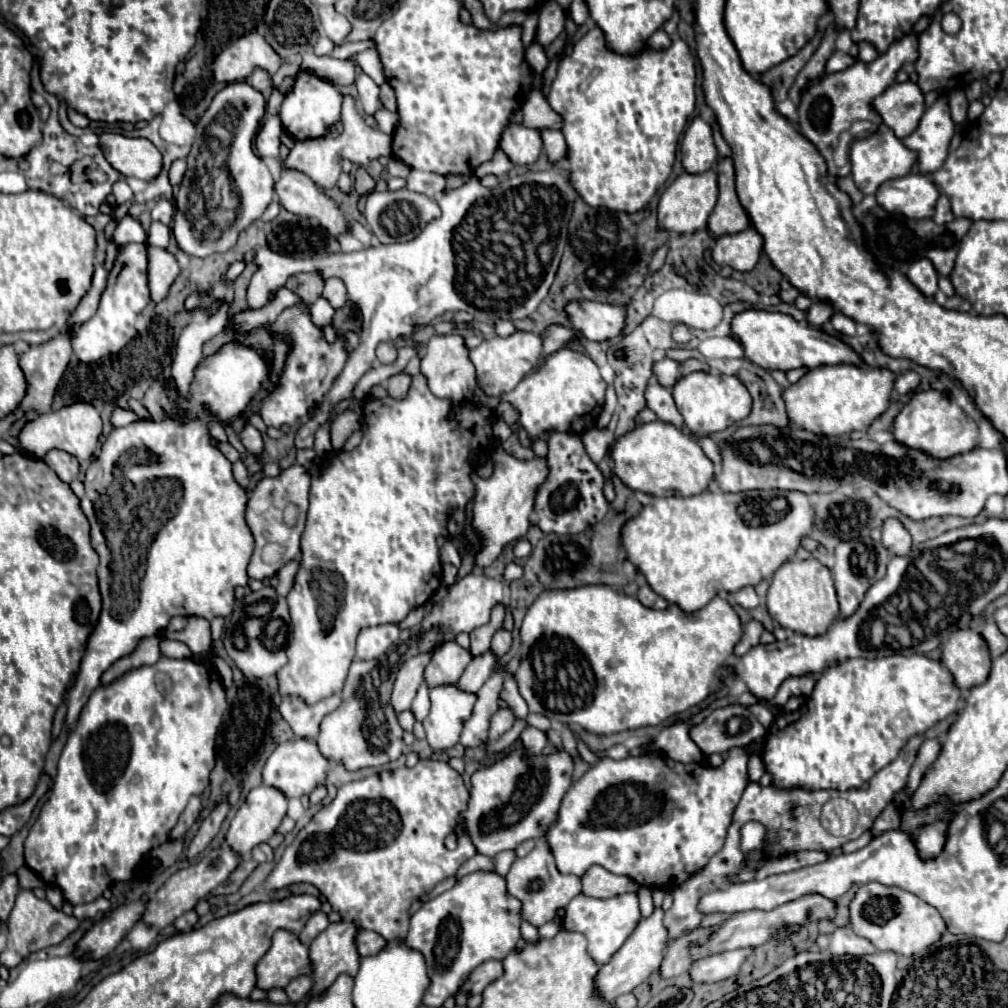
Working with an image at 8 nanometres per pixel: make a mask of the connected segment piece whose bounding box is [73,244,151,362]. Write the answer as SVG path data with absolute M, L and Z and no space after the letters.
M125 244L119 248L113 270L107 278L107 288L101 296L99 308L93 318L89 318L73 340L73 352L81 362L95 362L103 356L117 354L127 346L135 336L135 322L143 308L151 302L149 298L149 280L147 280L147 244Z

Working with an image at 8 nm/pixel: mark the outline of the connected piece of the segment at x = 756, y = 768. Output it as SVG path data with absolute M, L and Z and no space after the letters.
M753 754L753 756L749 758L747 768L749 768L749 780L759 780L759 778L763 776L763 772L765 772L763 760L761 760L757 754Z

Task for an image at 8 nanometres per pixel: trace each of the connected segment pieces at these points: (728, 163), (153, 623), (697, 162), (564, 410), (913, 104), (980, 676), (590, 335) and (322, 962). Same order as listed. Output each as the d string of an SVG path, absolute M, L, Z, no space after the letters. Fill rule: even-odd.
M719 158L717 182L719 182L719 198L715 210L709 216L707 228L715 236L735 234L749 228L749 216L739 204L739 198L735 194L735 170L731 158Z
M237 342L233 344L227 344L223 346L217 354L213 354L211 358L207 360L201 360L201 364L197 366L195 370L195 378L191 382L191 402L185 402L183 398L177 398L177 420L163 420L163 422L153 422L153 420L137 420L125 428L113 428L113 432L109 434L109 438L105 440L105 444L101 446L101 454L91 462L89 470L87 470L87 476L85 476L85 498L81 500L81 508L85 512L85 516L89 518L89 524L91 524L91 544L93 544L93 550L99 554L101 562L99 562L99 568L97 568L97 578L99 578L99 592L101 592L101 598L103 598L103 608L101 608L101 616L99 616L99 622L95 626L95 630L91 632L91 638L87 640L87 650L85 650L85 656L83 656L83 662L81 662L81 668L79 668L79 674L75 678L75 684L73 688L69 690L69 696L67 696L67 706L69 706L69 712L67 712L67 726L69 730L73 730L77 718L79 718L79 712L81 708L85 706L89 694L101 684L101 676L103 672L115 662L119 660L121 656L127 656L131 654L131 650L135 650L135 646L139 644L141 638L147 638L147 636L155 636L159 634L161 630L165 630L165 626L169 624L169 620L173 616L203 616L207 620L213 620L217 616L229 616L231 610L233 610L233 602L235 602L235 588L237 586L247 586L247 564L251 560L251 554L253 554L253 536L251 536L251 530L247 526L247 520L245 520L245 504L247 504L247 492L235 482L233 474L231 474L231 462L215 448L211 436L209 436L209 430L207 430L207 422L213 420L213 414L225 422L229 422L233 416L241 414L247 410L249 406L249 400L253 398L253 394L261 388L261 382L263 378L267 376L267 364L265 364L265 358L263 354L259 354L257 350L253 348L247 348L247 346L241 346ZM203 402L209 404L211 408L211 414L203 412L201 406ZM129 458L149 458L145 464L131 464L129 466Z
M699 116L691 120L685 132L685 138L681 142L681 154L683 154L683 170L687 174L703 174L711 170L719 158L711 126Z
M561 348L543 364L539 372L527 374L515 390L503 394L501 398L509 400L519 410L519 426L525 428L529 436L547 440L549 436L545 430L583 434L595 428L597 418L603 410L605 390L607 384L601 378L597 364L589 356Z
M913 82L889 86L879 98L875 98L873 108L897 138L905 138L907 134L911 134L919 124L921 114L925 112L923 94Z
M957 630L943 646L943 666L951 672L961 690L983 684L991 670L991 658L985 640L973 630Z
M571 300L565 304L565 314L577 336L589 342L603 342L621 334L625 326L625 312L619 306Z
M333 922L321 932L309 946L313 964L313 992L321 992L333 984L339 974L355 976L359 970L359 952L355 950L355 934L359 926L355 922Z

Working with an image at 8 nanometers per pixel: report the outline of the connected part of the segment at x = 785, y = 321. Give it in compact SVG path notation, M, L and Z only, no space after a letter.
M745 310L733 318L731 326L745 350L745 358L761 368L767 368L767 370L787 372L793 368L813 370L813 368L827 366L827 364L851 364L851 366L863 364L861 356L841 338L829 336L813 326L801 326L787 314Z

